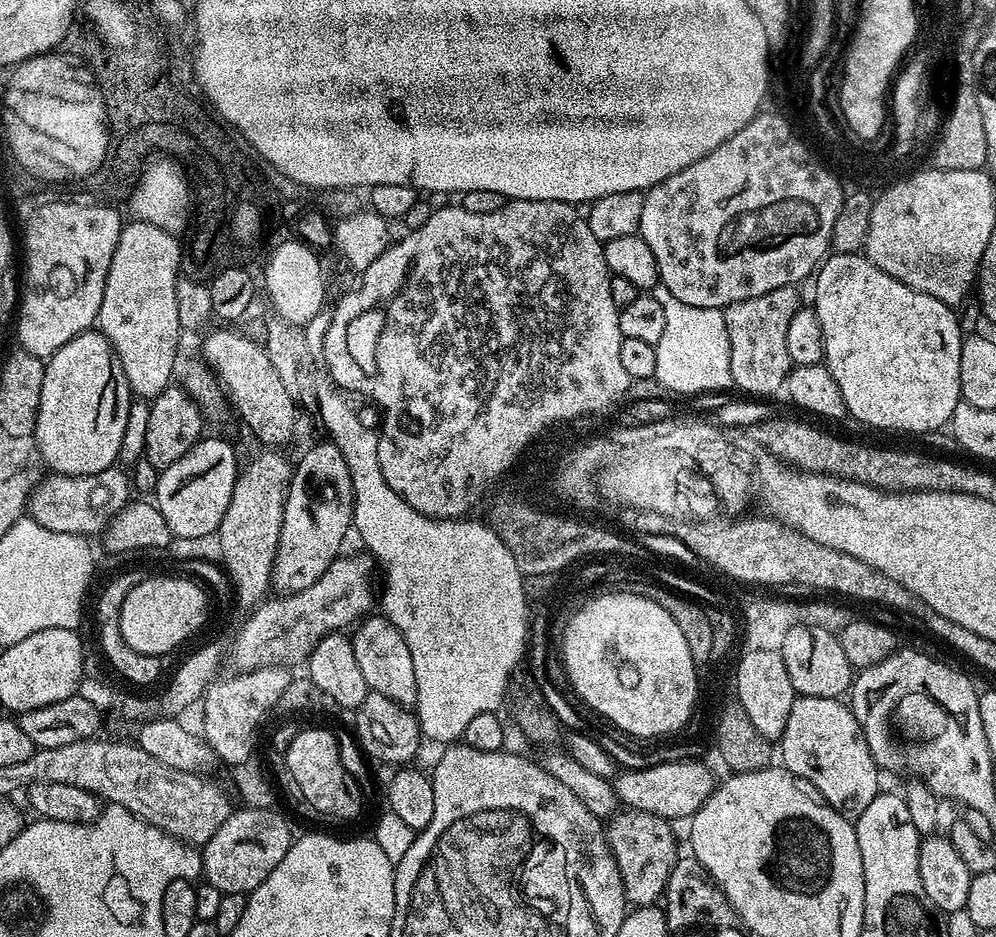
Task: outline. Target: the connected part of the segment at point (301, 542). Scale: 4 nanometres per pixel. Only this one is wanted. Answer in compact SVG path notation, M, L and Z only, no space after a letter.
M316 444L300 461L295 461L292 469L292 480L288 483L288 494L284 502L284 521L278 538L276 557L272 562L271 587L280 591L277 593L291 594L314 586L314 582L318 582L318 578L322 578L322 574L326 574L329 566L341 555L340 547L344 544L344 535L347 534L348 528L350 532L353 524L352 479L346 462L335 444Z

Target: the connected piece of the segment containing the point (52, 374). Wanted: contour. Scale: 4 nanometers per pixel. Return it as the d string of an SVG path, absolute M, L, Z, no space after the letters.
M99 330L83 332L47 357L42 378L42 398L36 415L35 451L49 464L48 468L53 473L86 476L104 472L117 463L128 408L132 403L134 397L128 389L126 374L104 333Z

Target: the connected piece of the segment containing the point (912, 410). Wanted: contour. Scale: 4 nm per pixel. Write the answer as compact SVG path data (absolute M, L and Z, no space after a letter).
M837 252L829 255L821 263L815 273L816 280L816 301L814 307L818 314L818 322L822 322L822 338L824 339L824 359L823 363L830 370L834 382L838 382L838 390L842 390L842 398L848 407L847 415L853 416L856 420L861 420L864 424L869 424L872 428L889 428L892 432L930 432L935 433L943 429L949 423L954 414L954 406L961 403L960 395L960 324L956 321L956 316L951 307L938 298L930 298L930 294L922 294L878 270L878 266L871 264L867 256L851 252L842 254Z

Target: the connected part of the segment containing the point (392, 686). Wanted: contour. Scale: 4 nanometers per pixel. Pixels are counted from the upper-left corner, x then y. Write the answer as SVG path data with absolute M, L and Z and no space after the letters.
M383 614L365 615L355 625L354 631L356 633L351 633L350 636L354 646L354 658L358 662L358 670L362 670L362 678L366 678L369 689L378 694L386 694L399 704L415 705L414 662L410 658L410 646L406 646L406 638L402 638L400 631Z

